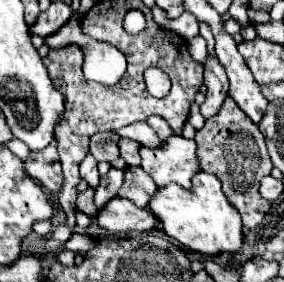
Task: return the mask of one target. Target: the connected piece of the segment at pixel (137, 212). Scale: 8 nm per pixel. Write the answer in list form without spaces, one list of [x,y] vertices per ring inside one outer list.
[[[113,198],[97,212],[97,224],[113,234],[129,232],[149,232],[159,222],[149,214],[147,208],[137,208],[133,202],[123,198]]]

